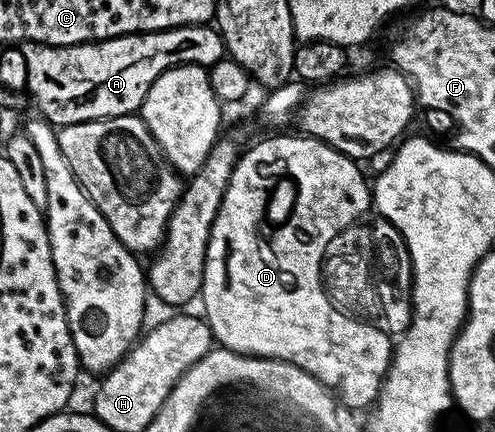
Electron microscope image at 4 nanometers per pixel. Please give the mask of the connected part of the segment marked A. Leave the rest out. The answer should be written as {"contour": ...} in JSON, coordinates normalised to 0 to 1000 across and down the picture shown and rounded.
{"contour":[[[370,58],[329,67],[323,74],[265,76],[259,83],[224,86],[220,93],[184,95],[174,102],[109,106],[53,95],[40,118],[53,130],[53,201],[65,220],[79,269],[111,289],[145,292],[149,285],[202,280],[218,271],[257,271],[281,259],[295,213],[311,183],[356,150],[400,150],[426,157],[455,134],[453,93],[428,58]]]}

